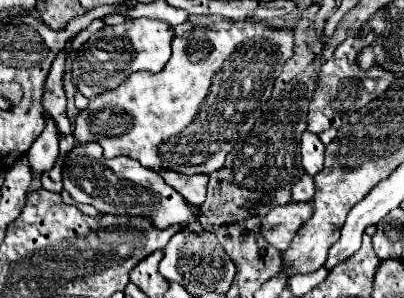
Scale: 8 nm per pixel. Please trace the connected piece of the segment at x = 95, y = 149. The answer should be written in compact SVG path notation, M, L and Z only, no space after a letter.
M98 143L74 145L72 151L66 153L62 181L68 193L76 193L76 189L80 189L80 203L88 203L100 213L144 215L152 217L156 227L186 223L192 217L192 209L186 199L170 185L166 185L160 173L142 167L136 159L130 157L106 159Z

